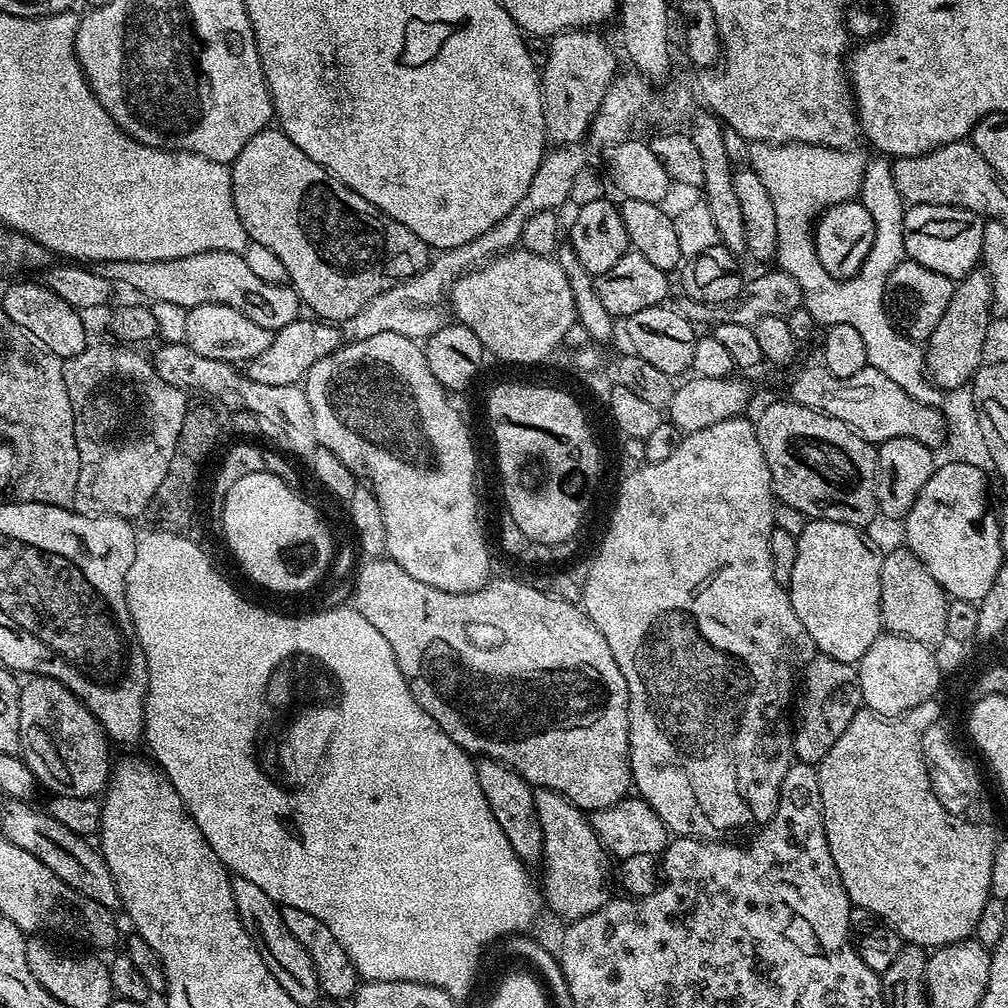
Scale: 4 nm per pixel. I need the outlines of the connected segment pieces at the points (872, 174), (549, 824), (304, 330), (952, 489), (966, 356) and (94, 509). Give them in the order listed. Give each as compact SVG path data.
M884 156L869 159L865 168L863 182L859 192L860 203L870 214L874 222L874 242L870 252L863 260L860 271L845 280L837 280L828 275L828 288L824 288L824 300L820 300L820 308L814 308L813 315L817 325L828 327L830 325L850 325L854 330L874 328L876 308L885 300L886 281L894 272L894 267L900 265L906 258L904 234L905 203L894 185L891 161Z
M536 788L536 809L538 810L538 822L542 822L542 834L544 835L544 884L542 880L542 900L556 916L561 916L564 922L580 920L586 914L594 914L602 905L610 899L608 893L608 879L613 879L614 868L608 865L610 854L602 846L598 834L592 829L592 821L586 815L584 809L576 808L562 794L558 794L549 788Z
M301 318L290 322L290 326L281 328L273 335L270 346L266 346L262 354L247 361L248 379L263 382L266 386L300 384L307 376L310 366L314 366L314 362L322 362L322 358L334 354L342 346L340 332L336 328L339 327L335 323L325 322L319 318Z
M954 462L936 468L932 476L922 486L914 506L904 517L904 540L908 551L912 552L930 574L934 574L934 582L943 586L949 597L958 600L979 602L998 574L1000 563L1003 560L1002 546L999 542L999 522L997 513L988 501L988 477L986 472L978 466L968 466L965 463Z
M974 270L964 279L955 281L955 286L950 306L946 306L946 314L942 314L942 322L934 326L923 349L926 375L945 393L965 387L985 363L984 343L994 316L991 278L985 271Z
M100 344L97 348L96 345L90 346L82 350L82 354L64 361L66 394L70 394L70 406L74 410L74 438L80 459L78 486L71 507L83 516L119 516L123 511L139 512L144 501L152 495L152 489L160 483L168 457L176 452L183 420L190 409L189 393L163 380L149 357L147 360L136 353L139 351L112 344Z

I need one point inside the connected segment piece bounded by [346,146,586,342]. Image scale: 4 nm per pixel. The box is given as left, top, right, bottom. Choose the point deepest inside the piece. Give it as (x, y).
(415, 309)

